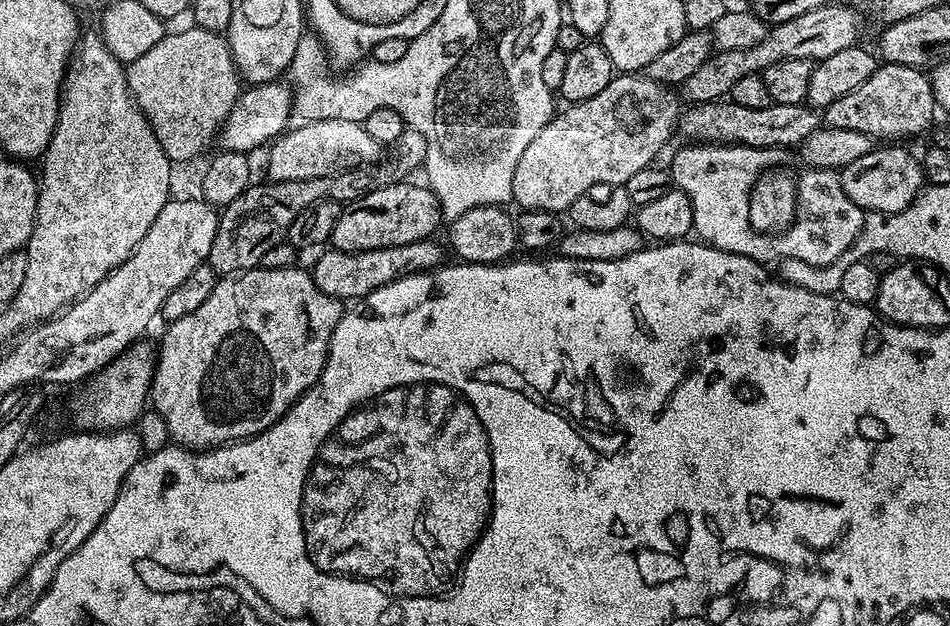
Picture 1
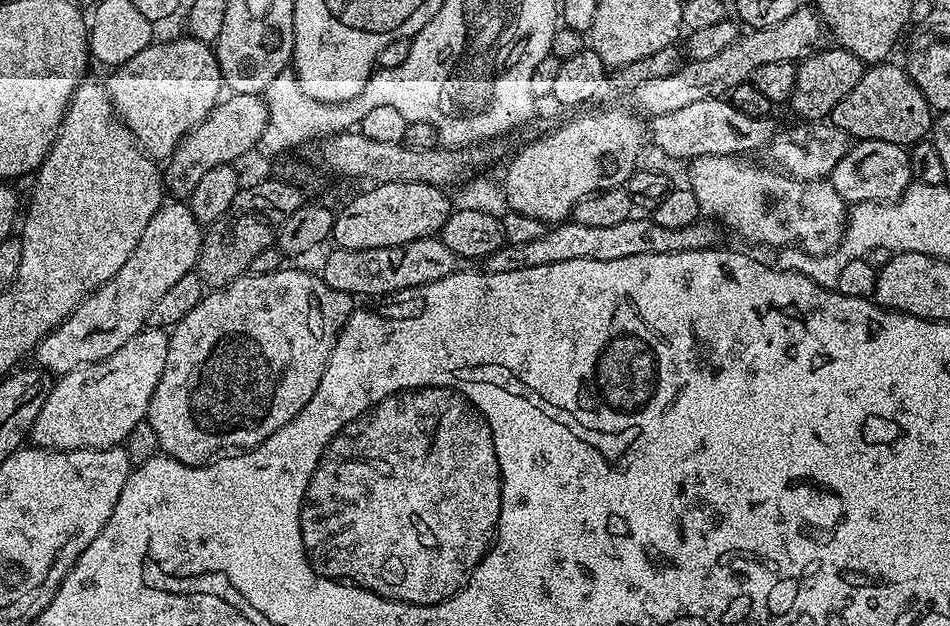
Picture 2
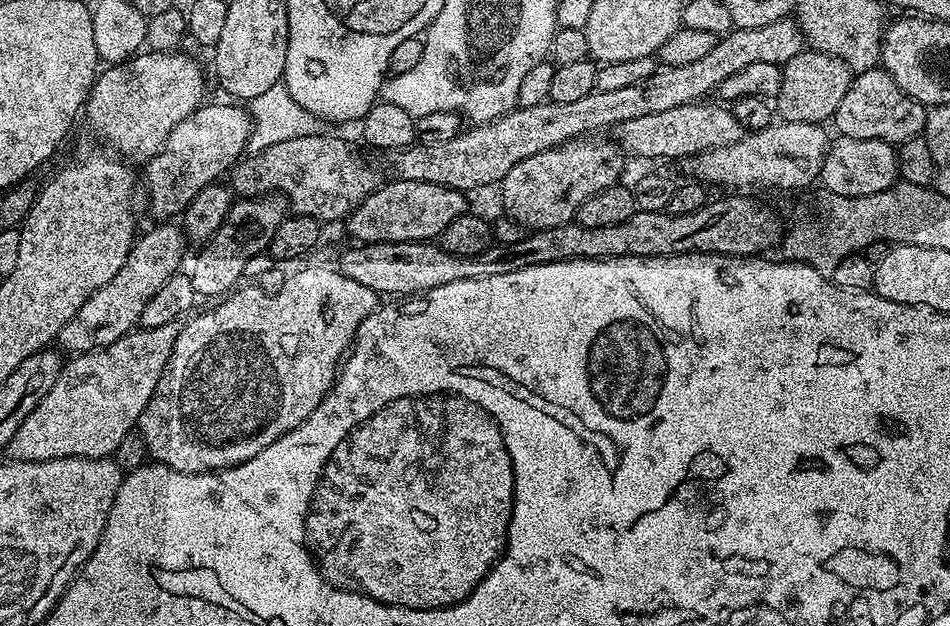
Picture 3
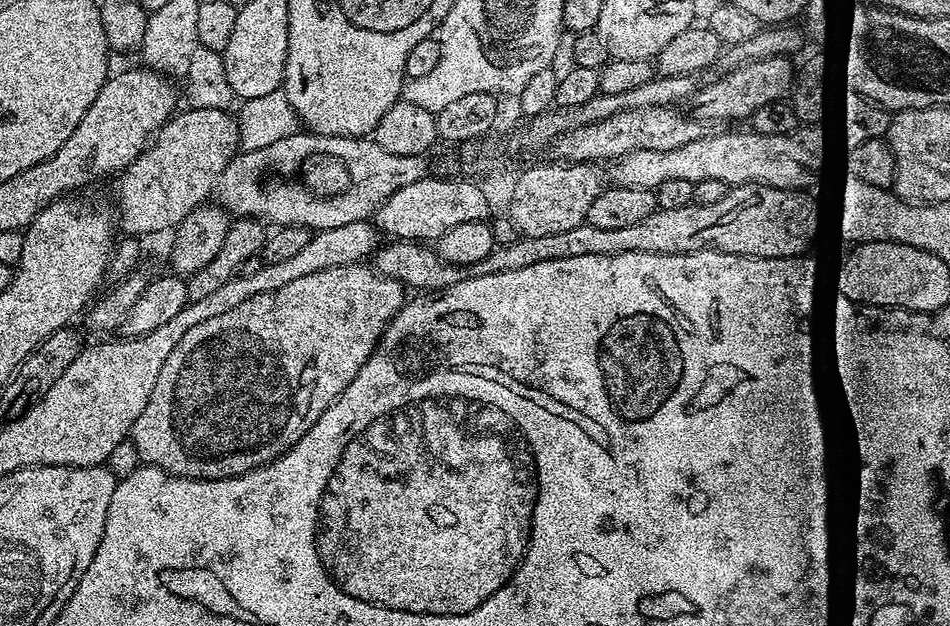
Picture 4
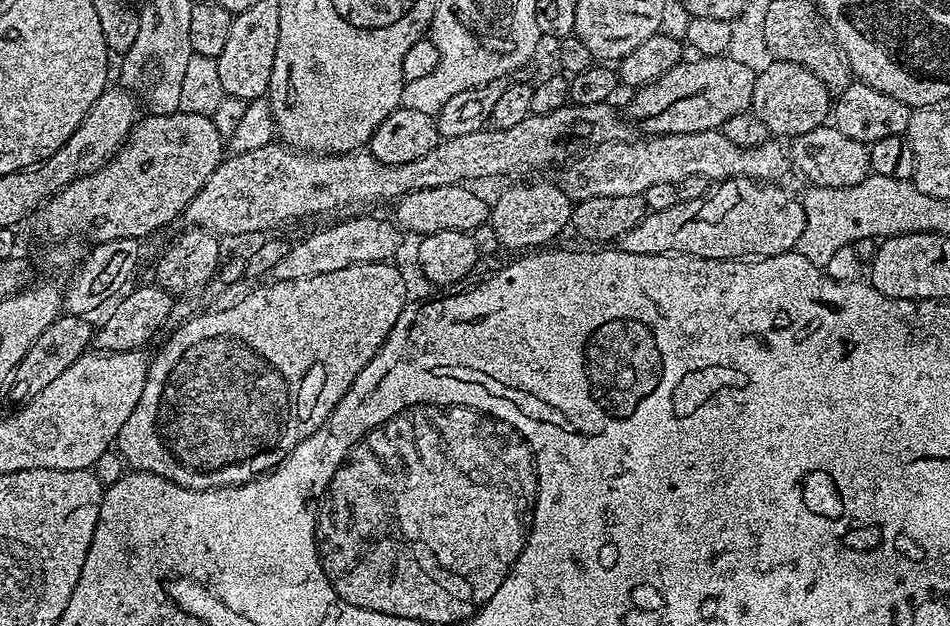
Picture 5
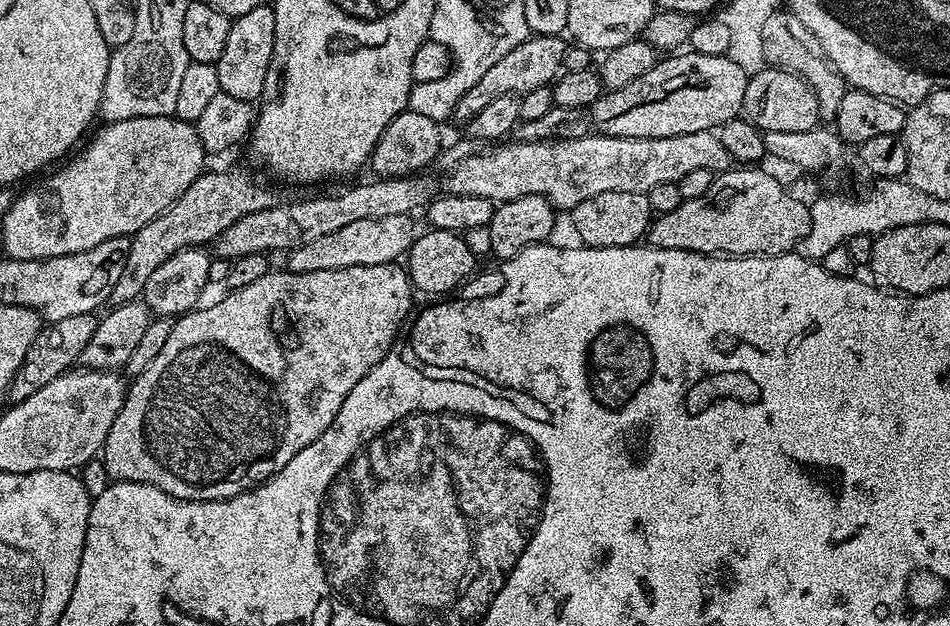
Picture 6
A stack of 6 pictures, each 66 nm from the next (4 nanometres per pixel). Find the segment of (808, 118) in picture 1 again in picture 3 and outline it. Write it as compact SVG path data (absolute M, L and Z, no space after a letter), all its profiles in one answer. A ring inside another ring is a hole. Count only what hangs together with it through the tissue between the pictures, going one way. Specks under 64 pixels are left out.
M697 102L662 110L662 114L645 114L643 118L630 118L630 122L615 125L615 139L625 153L645 156L648 160L676 160L696 156L718 146L730 146L746 134L738 122L735 111L723 103Z

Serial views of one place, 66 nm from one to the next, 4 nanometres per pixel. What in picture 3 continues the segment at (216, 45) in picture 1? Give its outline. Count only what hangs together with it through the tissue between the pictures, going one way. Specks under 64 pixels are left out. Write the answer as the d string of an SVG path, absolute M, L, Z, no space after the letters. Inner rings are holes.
M144 50L97 75L82 112L97 138L105 140L117 157L147 162L170 138L170 130L205 103L204 72L194 57L182 53Z

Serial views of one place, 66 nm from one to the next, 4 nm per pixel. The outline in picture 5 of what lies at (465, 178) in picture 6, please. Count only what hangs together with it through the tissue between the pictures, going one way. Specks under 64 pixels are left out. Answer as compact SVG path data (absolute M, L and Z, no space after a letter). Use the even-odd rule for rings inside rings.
M720 130L673 136L656 134L644 139L648 140L633 138L627 142L599 144L597 148L565 163L562 168L564 193L574 202L579 202L590 198L639 196L644 193L646 186L655 186L657 182L679 185L694 176L704 176L709 182L734 178L776 182L781 179L779 176L790 171L789 153L785 145L772 138L757 148L734 146L734 142L730 142L730 138L726 138Z

